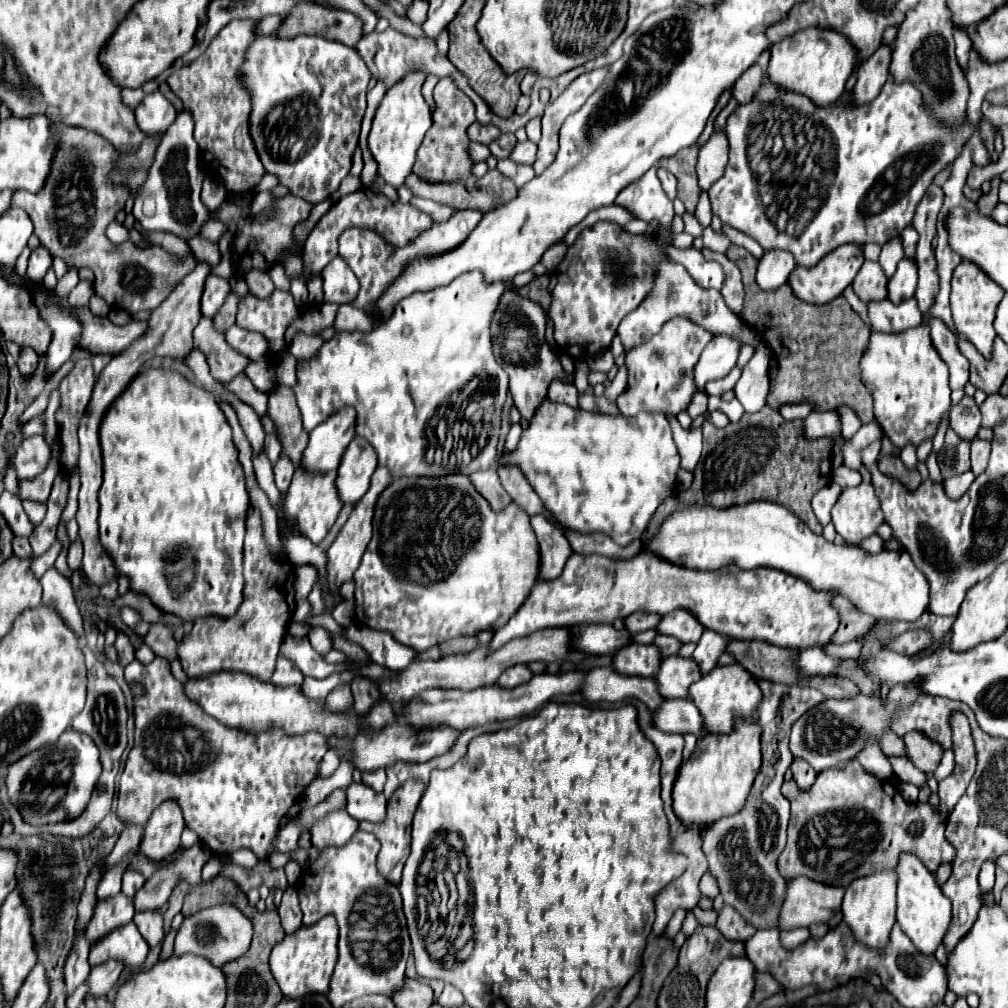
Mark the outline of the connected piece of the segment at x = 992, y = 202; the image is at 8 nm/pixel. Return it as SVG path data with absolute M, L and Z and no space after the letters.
M993 177L993 179L991 179L991 193L983 195L983 197L979 199L979 203L977 203L981 215L991 215L993 207L997 205L997 189L999 189L999 177Z

